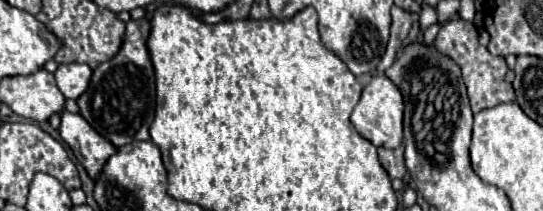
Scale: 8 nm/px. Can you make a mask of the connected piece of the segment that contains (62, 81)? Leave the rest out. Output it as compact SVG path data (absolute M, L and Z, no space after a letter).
M64 63L64 65L58 65L54 73L58 89L68 99L78 99L86 91L90 83L90 75L92 75L92 69L86 63Z

